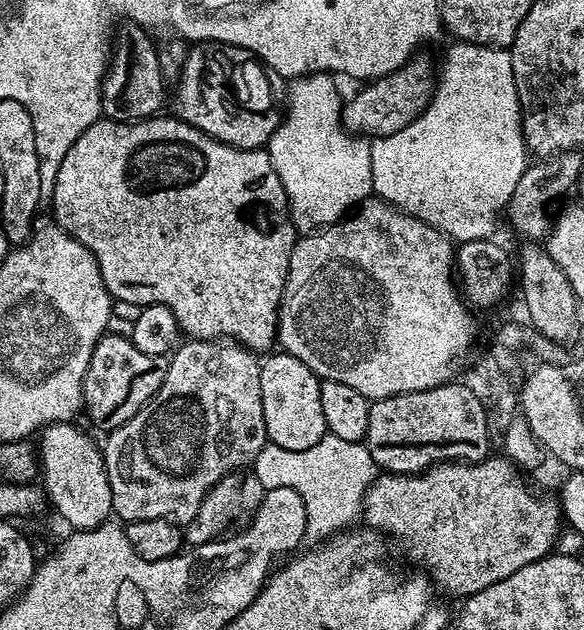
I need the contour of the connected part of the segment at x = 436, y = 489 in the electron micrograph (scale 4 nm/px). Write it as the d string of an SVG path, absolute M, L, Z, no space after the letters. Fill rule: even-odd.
M490 456L481 462L438 462L420 474L381 472L365 492L363 522L365 518L370 531L390 534L411 561L425 566L421 568L438 591L446 590L457 600L464 600L491 584L499 584L499 580L507 580L511 572L546 558L557 545L563 530L560 501L532 494L517 474L521 475L518 467L505 456Z

